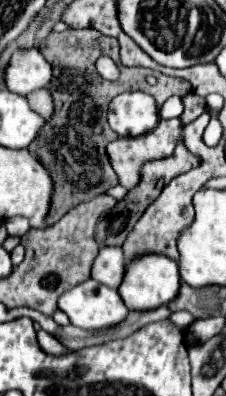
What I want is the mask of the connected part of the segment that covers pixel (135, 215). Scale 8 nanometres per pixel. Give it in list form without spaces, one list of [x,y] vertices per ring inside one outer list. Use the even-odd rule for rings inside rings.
[[[178,142],[178,146],[176,146],[176,150],[174,150],[172,156],[146,162],[146,164],[142,166],[142,172],[140,172],[140,182],[138,182],[134,188],[130,188],[128,194],[124,196],[124,200],[120,200],[114,208],[110,208],[110,212],[106,212],[106,214],[100,216],[100,220],[98,220],[98,224],[96,224],[96,234],[94,234],[96,242],[98,242],[100,246],[122,246],[122,242],[126,240],[128,232],[130,232],[130,230],[134,228],[134,224],[140,220],[140,216],[144,214],[144,210],[148,208],[148,204],[152,204],[152,200],[162,192],[162,188],[164,188],[170,180],[174,180],[176,176],[180,176],[180,174],[184,174],[184,172],[196,168],[198,164],[200,164],[200,158],[198,158],[196,154],[188,152],[188,148],[186,148],[182,142]]]

